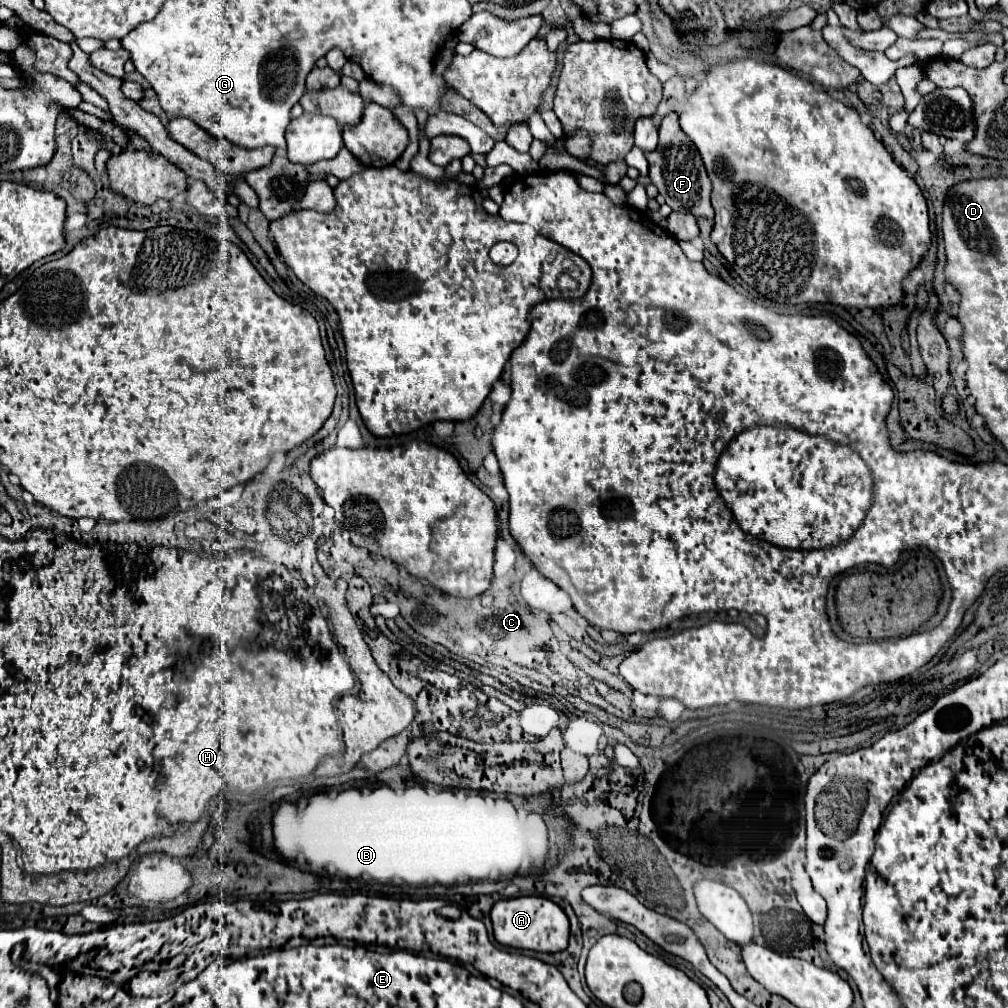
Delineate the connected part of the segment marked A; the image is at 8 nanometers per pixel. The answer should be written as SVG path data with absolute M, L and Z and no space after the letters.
M521 896L499 900L491 908L491 922L493 922L493 936L501 946L555 954L565 950L569 944L569 920L565 912L555 902L543 896Z

